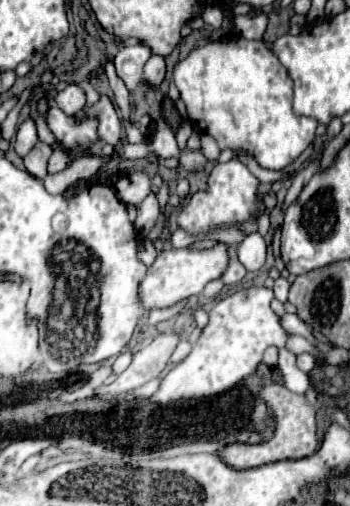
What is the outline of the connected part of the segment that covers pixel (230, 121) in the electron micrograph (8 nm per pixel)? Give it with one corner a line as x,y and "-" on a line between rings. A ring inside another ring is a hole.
235,37
227,41
211,41
205,47
197,47
175,65
173,81
181,93
181,101
185,103
189,119
197,125
199,131
209,133
221,151
243,149
251,153
263,169
285,169
307,149
315,137
317,121
313,117
301,117
293,113
293,81
263,39
249,41

